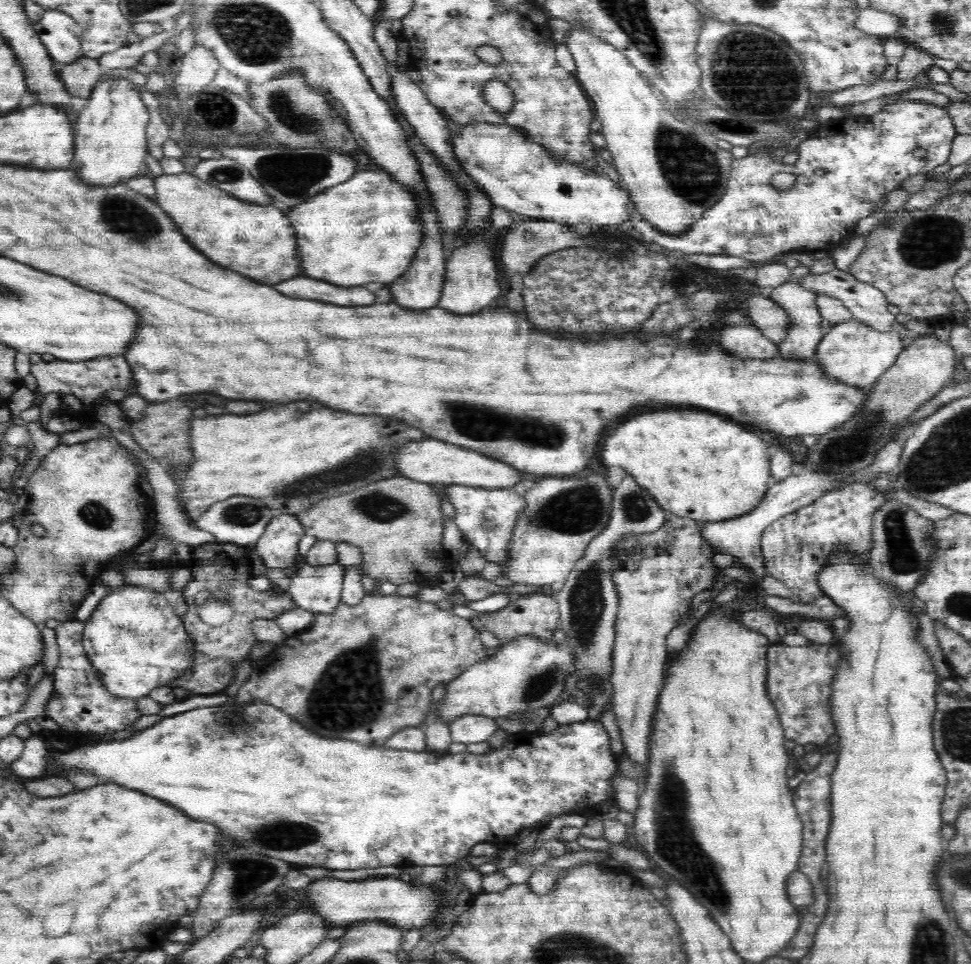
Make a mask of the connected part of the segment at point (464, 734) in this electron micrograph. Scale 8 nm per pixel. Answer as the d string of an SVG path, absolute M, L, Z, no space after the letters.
M464 715L450 720L449 729L453 742L474 744L487 741L500 726L487 716Z

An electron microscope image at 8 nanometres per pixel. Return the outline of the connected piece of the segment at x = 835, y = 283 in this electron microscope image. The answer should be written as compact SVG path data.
M835 269L832 272L826 272L826 274L812 275L809 273L799 279L793 279L799 280L799 283L804 288L809 288L817 295L827 294L828 296L833 296L841 300L841 303L850 309L854 319L870 325L870 327L874 327L878 331L889 331L893 329L893 325L896 322L895 315L888 311L889 302L887 301L886 295L875 286L855 279L849 272Z

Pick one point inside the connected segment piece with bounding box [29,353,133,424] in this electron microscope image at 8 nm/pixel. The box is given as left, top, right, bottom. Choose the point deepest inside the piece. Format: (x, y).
(80, 383)

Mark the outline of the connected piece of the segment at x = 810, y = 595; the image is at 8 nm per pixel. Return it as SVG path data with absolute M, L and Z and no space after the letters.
M850 482L771 522L761 538L766 572L793 590L800 603L811 603L821 597L824 594L818 586L817 576L829 563L834 549L850 552L862 563L868 563L873 543L873 512L886 499L886 494L875 490L870 483Z

